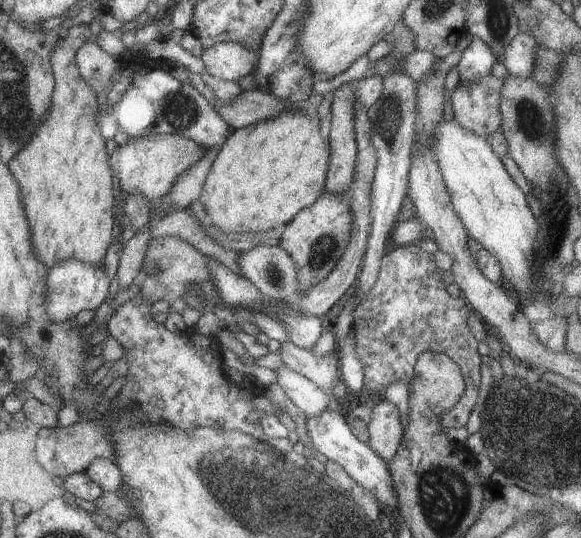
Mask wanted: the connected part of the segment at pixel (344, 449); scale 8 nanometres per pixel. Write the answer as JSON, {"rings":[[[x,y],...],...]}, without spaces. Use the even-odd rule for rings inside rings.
{"rings":[[[327,407],[318,415],[306,416],[306,428],[311,446],[323,453],[329,460],[339,463],[357,484],[370,490],[381,503],[385,511],[391,513],[399,507],[399,500],[394,487],[388,464],[364,442],[361,442],[349,428],[345,415]]]}

